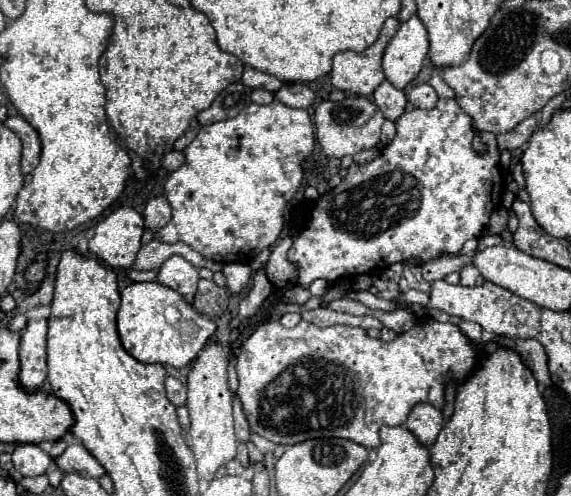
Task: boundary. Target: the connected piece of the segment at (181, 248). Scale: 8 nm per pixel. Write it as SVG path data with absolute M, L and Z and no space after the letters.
M150 240L148 244L144 244L140 248L138 258L132 264L132 268L134 270L158 270L162 266L162 262L168 256L172 256L172 254L178 254L178 256L188 258L188 262L192 262L196 268L208 268L212 272L222 270L222 264L220 262L212 262L212 260L202 258L196 250L192 250L190 246L186 246L182 242L178 242L178 244L162 244L158 240Z

